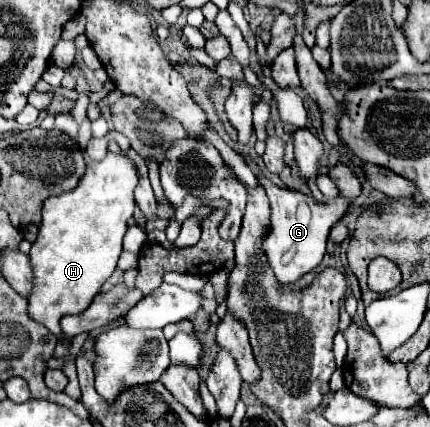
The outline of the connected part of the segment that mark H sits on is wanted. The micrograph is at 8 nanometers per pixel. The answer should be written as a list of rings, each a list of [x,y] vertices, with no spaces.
[[[107,152],[103,160],[87,164],[85,174],[81,176],[79,184],[71,192],[63,192],[59,196],[45,200],[43,222],[39,226],[37,240],[33,242],[29,252],[29,258],[33,262],[33,272],[35,272],[35,286],[33,286],[33,294],[29,296],[29,316],[35,322],[41,322],[47,330],[51,330],[57,336],[57,340],[67,346],[67,354],[71,352],[71,338],[59,332],[59,320],[65,314],[81,314],[85,308],[89,308],[93,298],[99,294],[103,282],[117,268],[117,260],[123,250],[121,242],[127,232],[127,220],[133,218],[133,212],[135,212],[133,190],[137,188],[139,180],[141,180],[139,168],[127,154]]]

